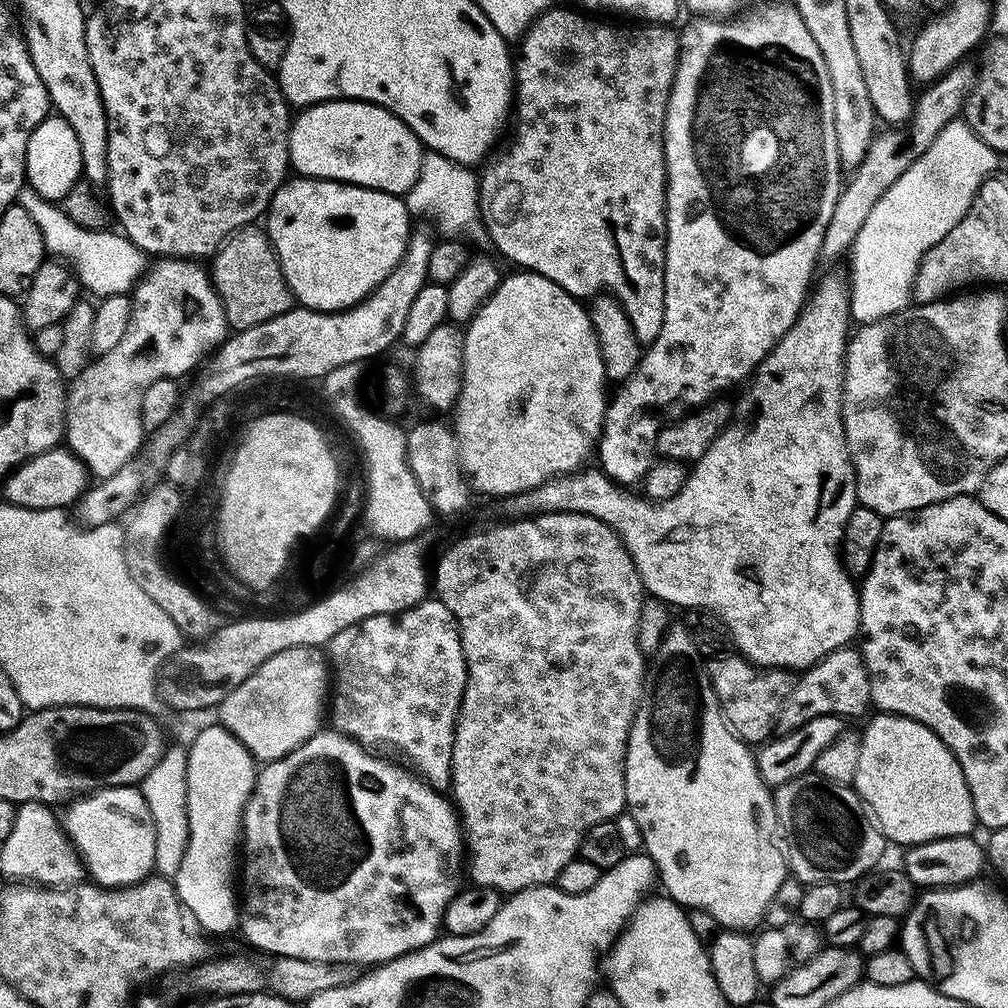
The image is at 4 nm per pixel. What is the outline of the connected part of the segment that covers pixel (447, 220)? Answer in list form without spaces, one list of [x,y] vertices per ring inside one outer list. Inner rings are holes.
[[[425,151],[420,163],[420,173],[414,186],[406,194],[409,213],[413,217],[425,216],[436,223],[435,231],[448,238],[456,238],[460,232],[477,227],[480,220],[480,181],[477,173],[467,164],[459,164],[446,154]]]

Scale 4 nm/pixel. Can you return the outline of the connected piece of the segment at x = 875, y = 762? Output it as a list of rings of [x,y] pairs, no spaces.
[[[876,714],[876,717],[862,728],[860,753],[858,754],[858,770],[854,770],[851,787],[860,795],[869,816],[872,817],[885,841],[903,846],[921,844],[937,840],[943,836],[958,836],[975,833],[978,828],[974,810],[974,801],[966,778],[962,774],[962,766],[958,766],[958,758],[922,722],[911,720],[905,716]]]

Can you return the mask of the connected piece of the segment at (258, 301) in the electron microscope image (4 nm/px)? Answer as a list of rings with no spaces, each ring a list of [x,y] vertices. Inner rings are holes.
[[[259,223],[247,224],[244,228],[231,232],[224,239],[215,256],[211,257],[210,275],[218,298],[224,307],[229,329],[236,332],[244,331],[248,327],[258,326],[259,323],[270,322],[272,318],[285,314],[294,306],[294,297],[280,269],[276,251],[272,249],[267,231]]]

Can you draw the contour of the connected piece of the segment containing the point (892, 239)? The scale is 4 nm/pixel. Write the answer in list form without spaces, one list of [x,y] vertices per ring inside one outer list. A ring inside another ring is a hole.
[[[957,118],[947,124],[942,134],[934,138],[929,148],[907,167],[906,173],[875,203],[850,249],[852,274],[848,276],[848,311],[857,325],[878,322],[895,312],[905,311],[911,301],[912,283],[924,254],[969,212],[976,191],[985,179],[997,171],[996,160],[998,153],[986,146],[986,142],[982,142],[982,138],[978,138],[978,134],[974,134],[974,130],[970,130],[963,119]]]

